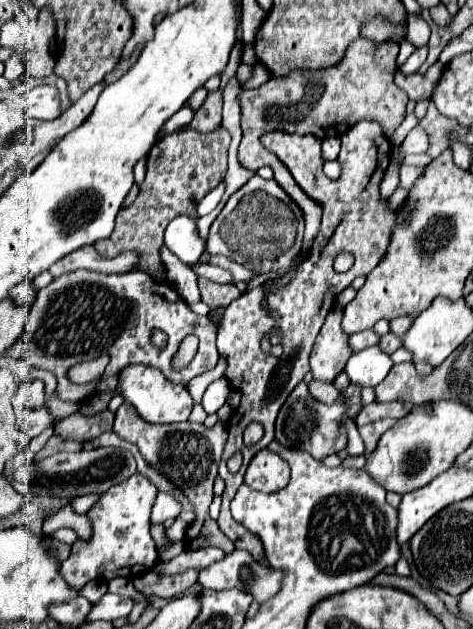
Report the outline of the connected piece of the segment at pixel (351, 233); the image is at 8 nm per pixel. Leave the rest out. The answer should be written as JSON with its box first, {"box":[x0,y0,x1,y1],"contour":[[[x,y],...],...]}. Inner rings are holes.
{"box":[217,121,395,561],"contour":[[[359,121],[353,127],[349,127],[349,131],[341,139],[343,139],[343,145],[341,145],[341,153],[337,157],[337,161],[341,165],[341,175],[339,175],[339,179],[329,179],[323,171],[322,140],[317,139],[315,135],[289,135],[283,131],[269,131],[261,137],[261,143],[283,161],[283,165],[291,171],[291,175],[299,183],[299,187],[311,199],[323,203],[325,209],[323,209],[323,219],[321,219],[321,231],[313,243],[311,255],[305,259],[303,265],[299,265],[293,281],[289,285],[277,289],[275,293],[267,295],[267,307],[261,305],[261,301],[265,297],[263,287],[255,287],[253,291],[243,293],[239,299],[235,299],[227,307],[227,311],[219,323],[219,331],[217,331],[217,349],[221,355],[227,357],[227,363],[229,363],[225,377],[231,381],[231,385],[235,389],[241,391],[241,405],[231,415],[229,425],[227,425],[229,439],[227,439],[221,467],[219,467],[219,477],[225,481],[225,491],[223,491],[223,505],[221,505],[221,513],[219,513],[217,521],[219,521],[221,531],[235,543],[235,547],[249,551],[257,561],[261,561],[265,557],[261,539],[257,539],[257,535],[253,535],[249,529],[241,527],[241,523],[237,523],[233,519],[231,509],[229,509],[233,495],[237,493],[237,487],[243,485],[247,465],[253,459],[253,455],[259,449],[267,447],[269,441],[273,441],[275,417],[277,417],[281,405],[285,403],[287,395],[295,389],[297,383],[303,381],[305,373],[309,371],[309,353],[311,353],[315,337],[325,321],[325,315],[329,311],[329,309],[321,309],[327,291],[331,291],[333,295],[339,295],[345,287],[349,287],[349,283],[355,277],[367,275],[373,271],[373,267],[385,255],[391,225],[395,221],[395,211],[389,211],[387,203],[379,199],[379,183],[381,183],[383,173],[391,159],[389,157],[391,143],[383,135],[379,123]],[[343,251],[351,253],[355,257],[355,263],[349,271],[337,273],[333,263],[335,263],[335,257]],[[273,327],[279,327],[283,331],[283,355],[281,357],[273,357],[273,355],[267,355],[261,351],[261,337],[267,331],[271,331]],[[251,421],[261,423],[265,429],[265,435],[257,445],[245,447],[241,437],[243,437],[245,427]],[[237,451],[243,453],[243,463],[237,473],[231,473],[227,469],[227,459],[231,455],[235,455]]]}

